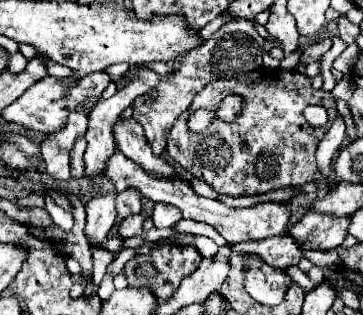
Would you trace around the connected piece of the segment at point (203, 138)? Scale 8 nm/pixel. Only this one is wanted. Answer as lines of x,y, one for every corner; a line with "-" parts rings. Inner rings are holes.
261,67
233,79
217,79
209,83
203,91
199,91
189,111
181,113
175,121
167,137
167,151
173,161
185,167
193,177
211,185
213,191
217,191
219,195
259,195
279,187
305,185
317,177
319,169
315,161
315,149
327,129
333,125
335,115
337,109
333,95
327,91
315,91
307,75
297,71
-
229,93
245,97
243,113
233,123
225,123
215,117
213,123
201,133
193,133
187,127
187,119
193,111
217,111
219,103
-
311,103
323,105
329,111
327,125
315,129
305,121
303,107

